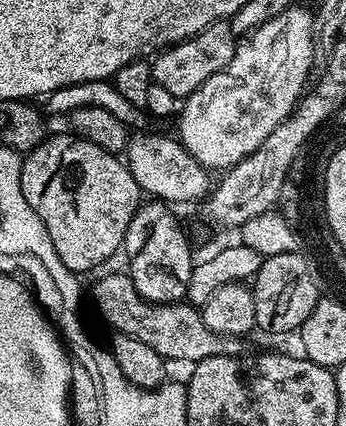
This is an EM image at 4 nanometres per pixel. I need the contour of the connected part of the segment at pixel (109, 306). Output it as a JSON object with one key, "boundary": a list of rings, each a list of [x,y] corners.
{"boundary":[[[128,272],[105,273],[93,285],[93,305],[97,313],[110,325],[113,333],[140,339],[164,357],[166,362],[196,363],[212,357],[241,357],[245,341],[240,337],[224,337],[203,323],[200,312],[188,303],[157,304],[139,295]]]}

